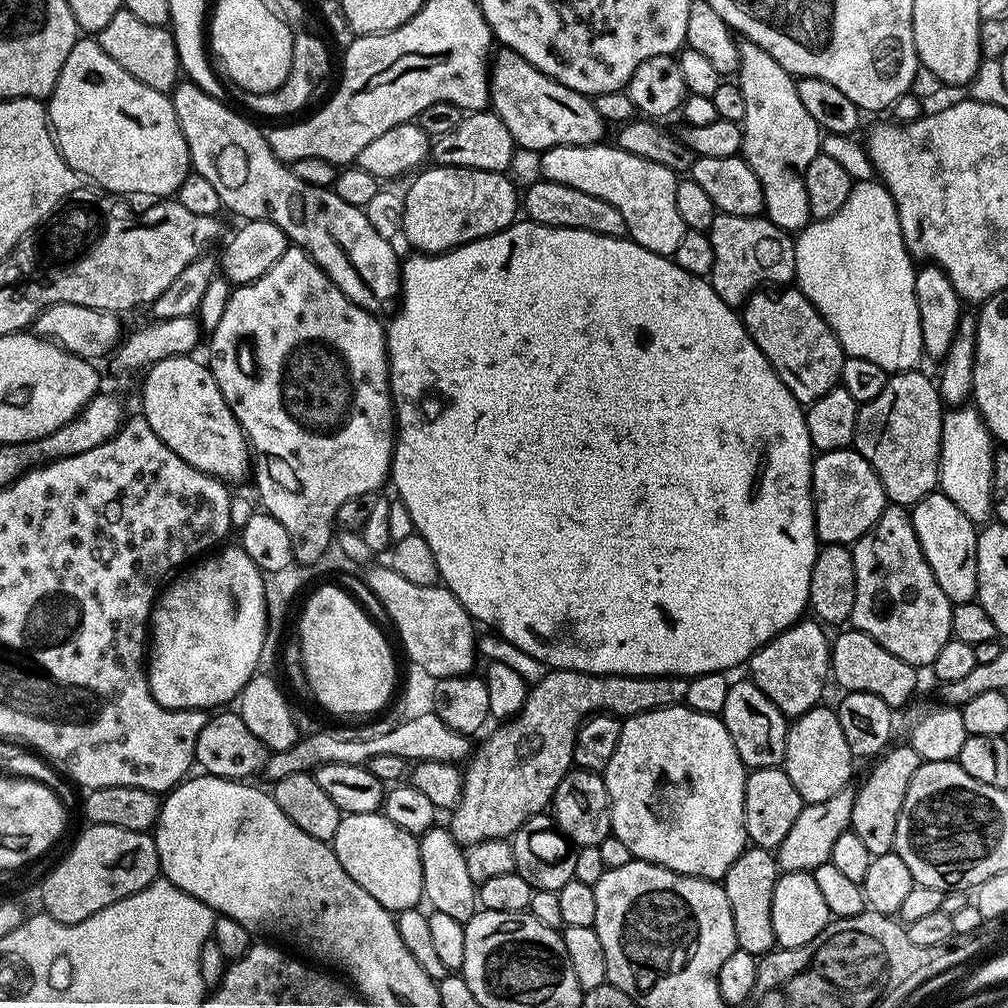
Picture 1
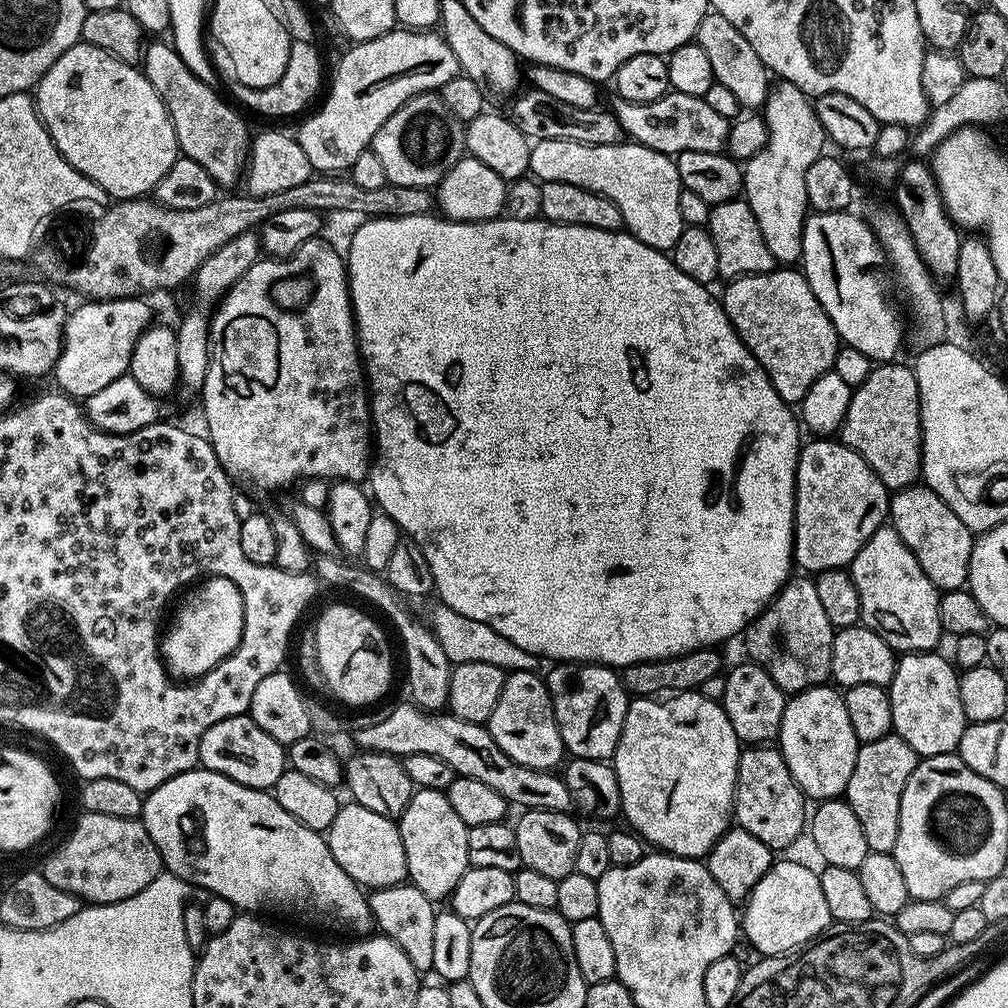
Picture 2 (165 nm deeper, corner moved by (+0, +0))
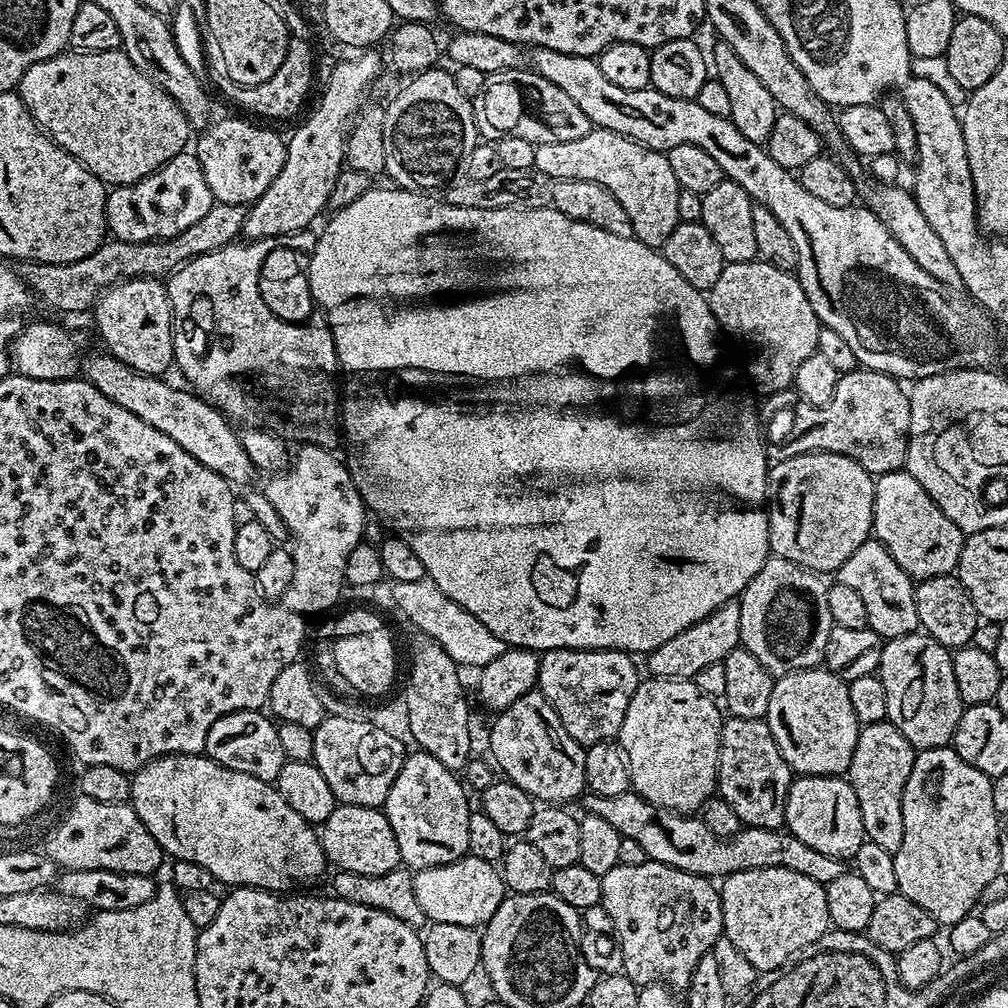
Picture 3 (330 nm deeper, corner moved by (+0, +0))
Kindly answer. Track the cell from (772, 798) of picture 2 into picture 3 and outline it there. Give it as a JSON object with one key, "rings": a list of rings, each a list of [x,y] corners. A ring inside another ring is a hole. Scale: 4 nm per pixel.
{"rings":[[[728,716],[724,720],[720,735],[718,796],[738,814],[741,825],[783,829],[793,779],[792,767],[782,758],[782,750],[778,750],[778,742],[774,742],[774,734],[770,734],[767,719]]]}

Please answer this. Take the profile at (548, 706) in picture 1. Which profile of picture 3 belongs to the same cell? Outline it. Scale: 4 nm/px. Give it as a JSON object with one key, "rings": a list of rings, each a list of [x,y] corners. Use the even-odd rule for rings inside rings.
{"rings":[[[739,599],[727,600],[721,608],[714,610],[702,622],[694,622],[682,634],[670,638],[670,642],[662,642],[653,652],[647,653],[649,677],[657,680],[691,680],[705,666],[723,664],[724,660],[735,648],[741,647],[740,627],[742,626],[742,610]]]}

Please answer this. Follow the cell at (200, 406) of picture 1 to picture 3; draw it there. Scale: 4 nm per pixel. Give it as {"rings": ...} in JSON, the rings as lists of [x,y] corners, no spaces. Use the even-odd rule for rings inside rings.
{"rings":[[[137,278],[121,280],[113,284],[100,296],[94,305],[96,312],[96,328],[104,339],[107,351],[114,358],[118,358],[127,368],[141,372],[144,376],[163,377],[164,371],[173,367],[172,359],[172,307],[168,301],[168,289],[159,279]]]}

